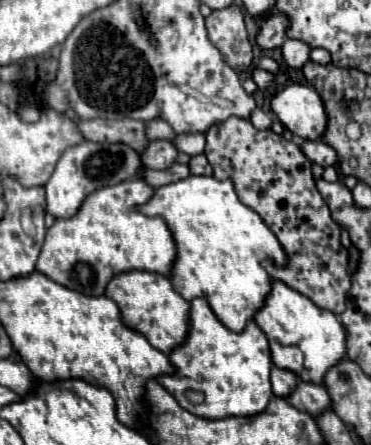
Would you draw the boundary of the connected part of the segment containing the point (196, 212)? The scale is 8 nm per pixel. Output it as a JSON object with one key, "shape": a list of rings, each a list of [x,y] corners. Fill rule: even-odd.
{"shape":[[[188,176],[184,180],[158,188],[152,200],[146,202],[144,206],[138,206],[138,210],[142,210],[142,214],[150,218],[154,216],[164,218],[174,234],[174,240],[178,246],[178,258],[170,274],[170,282],[174,290],[184,300],[206,298],[214,314],[222,320],[226,328],[230,328],[232,332],[244,330],[246,322],[252,320],[254,314],[264,306],[266,296],[272,290],[272,276],[262,268],[262,262],[272,260],[276,266],[284,266],[288,258],[276,234],[264,224],[264,220],[238,200],[238,194],[234,192],[232,182],[230,180],[220,182],[214,176]]]}

